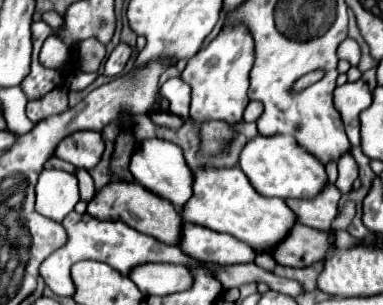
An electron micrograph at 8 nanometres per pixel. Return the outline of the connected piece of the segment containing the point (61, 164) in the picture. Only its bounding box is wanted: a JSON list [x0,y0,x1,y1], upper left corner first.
[45,156,77,174]

